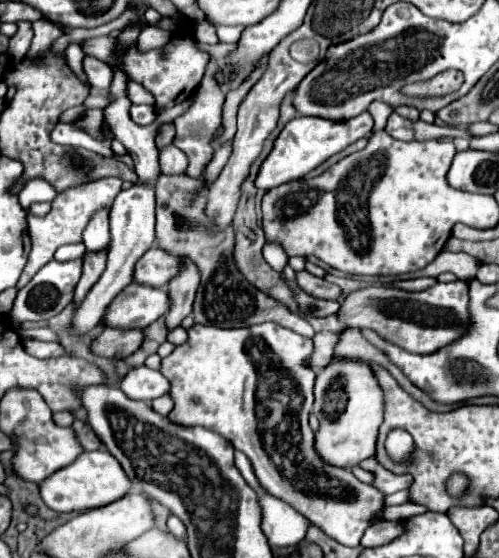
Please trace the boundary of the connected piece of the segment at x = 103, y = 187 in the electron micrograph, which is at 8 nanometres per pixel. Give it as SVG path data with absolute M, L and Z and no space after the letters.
M100 178L100 180L94 180L94 182L84 182L80 186L70 186L52 200L52 208L46 216L30 214L28 216L28 224L30 224L28 230L30 230L30 236L32 236L32 252L30 252L28 264L22 272L16 288L24 288L34 278L34 274L54 258L54 252L60 246L82 242L82 230L86 228L90 216L98 208L104 208L104 206L110 208L116 194L120 192L120 186L122 186L122 180L118 180L118 178Z

